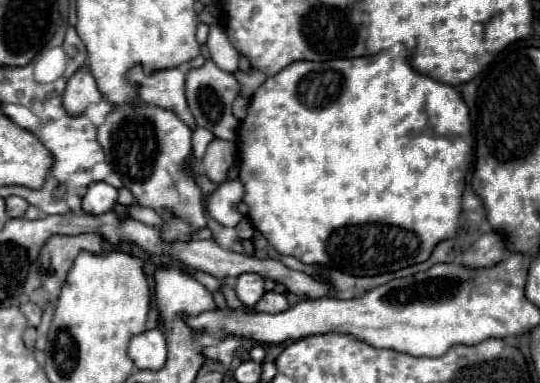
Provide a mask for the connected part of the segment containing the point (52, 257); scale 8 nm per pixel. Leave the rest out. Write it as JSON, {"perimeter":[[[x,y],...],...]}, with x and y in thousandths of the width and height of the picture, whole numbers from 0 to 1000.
{"perimeter":[[[152,608],[152,614],[96,614],[85,640],[78,645],[70,676],[59,687],[56,708],[52,708],[52,723],[48,723],[48,739],[44,739],[44,765],[52,770],[52,781],[59,791],[67,791],[70,802],[85,802],[89,791],[104,786],[107,770],[111,770],[111,749],[119,744],[122,734],[122,718],[141,676],[141,666],[152,655],[152,650],[163,650],[170,661],[185,661],[189,655],[189,614],[185,608]]]}

